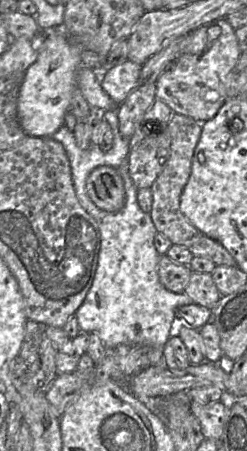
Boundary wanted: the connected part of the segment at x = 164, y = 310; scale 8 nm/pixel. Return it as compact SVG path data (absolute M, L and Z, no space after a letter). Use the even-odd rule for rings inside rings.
M111 109L100 114L109 123L114 135L112 148L108 152L103 152L99 145L93 143L87 149L79 148L74 133L65 124L52 135L54 140L63 145L68 156L76 197L84 210L97 222L100 231L100 248L94 279L83 303L76 311L75 317L80 333L97 335L108 350L119 345L143 346L147 348L147 355L151 364L149 367L164 366L164 346L171 336L177 336L178 324L175 312L177 308L192 304L193 301L184 293L175 294L168 291L159 281L158 261L160 255L154 246L157 230L150 213L142 211L137 201L138 190L129 175L129 143L128 139L122 136L119 131L118 110ZM99 166L111 166L117 169L124 181L125 204L118 212L110 213L99 209L87 194L87 178L93 169Z

